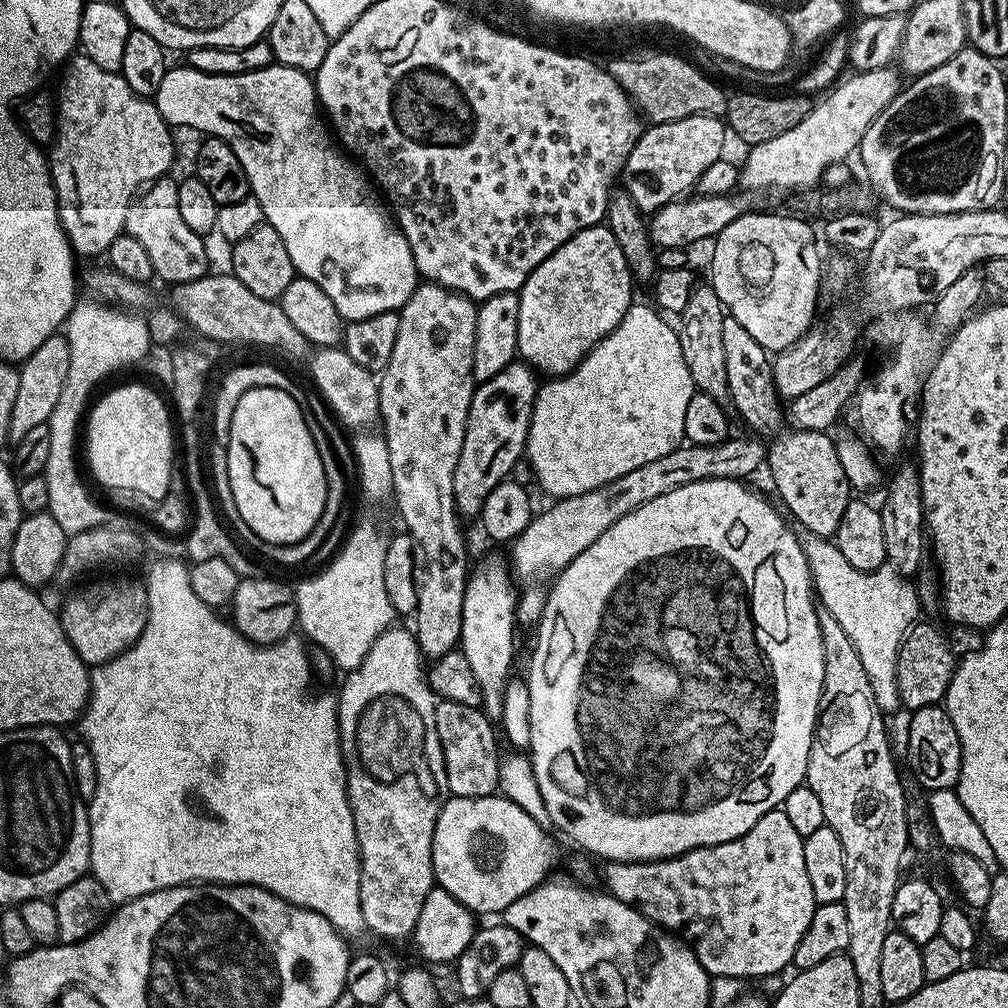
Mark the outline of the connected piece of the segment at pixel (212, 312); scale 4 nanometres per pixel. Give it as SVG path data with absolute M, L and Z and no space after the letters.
M209 274L189 284L177 284L171 289L172 304L177 316L185 325L193 328L205 340L214 340L221 346L227 344L257 344L260 348L281 348L288 356L305 359L312 345L304 334L298 334L294 322L286 318L279 303L266 298L258 298L251 290L246 290L242 282L231 274L215 276Z

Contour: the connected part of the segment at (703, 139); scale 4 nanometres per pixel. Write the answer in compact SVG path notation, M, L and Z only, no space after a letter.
M712 115L690 116L645 127L624 163L623 191L641 214L654 213L671 200L681 199L695 189L706 169L725 155L724 132L726 136L725 121Z

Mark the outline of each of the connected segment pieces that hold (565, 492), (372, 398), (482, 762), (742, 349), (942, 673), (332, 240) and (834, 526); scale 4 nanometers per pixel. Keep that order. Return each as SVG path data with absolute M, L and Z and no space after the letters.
M633 302L626 310L626 314L622 318L622 322L615 330L606 338L602 338L595 346L587 352L582 358L582 362L572 372L566 373L565 376L557 376L549 379L548 384L541 383L536 390L536 401L532 407L532 417L530 418L530 426L528 427L528 442L526 445L526 463L531 468L531 475L534 477L535 483L540 483L540 488L546 495L552 496L548 498L563 498L565 496L577 496L578 494L586 494L590 490L598 490L598 486L606 486L606 482L614 482L614 478L622 478L622 474L630 474L630 470L638 470L638 466L646 466L646 462L654 462L657 458L662 458L666 454L670 454L674 449L681 447L685 443L684 427L686 426L686 406L690 403L690 398L697 392L696 384L690 378L690 369L686 367L686 358L682 358L682 346L680 345L680 334L675 327L672 328L667 324L665 317L651 303L640 304Z
M317 347L311 353L307 364L312 371L312 380L316 383L317 390L324 395L324 400L332 407L333 414L346 427L368 430L375 420L377 423L381 419L380 386L377 377L370 370L358 366L358 362L354 362L354 358L350 358L350 354L346 354L343 347Z
M449 700L437 701L435 726L438 727L448 789L452 796L484 797L497 791L501 763L496 736L490 723L491 719L483 709Z
M725 315L722 326L722 343L726 349L726 382L728 383L728 396L731 407L736 407L736 412L753 428L753 433L772 432L782 424L782 397L776 390L776 383L772 381L772 360L770 354L762 346L758 346L757 340L741 326L734 317Z
M917 622L908 629L908 635L899 650L897 660L897 687L901 705L913 712L927 705L940 704L948 693L958 656L952 653L952 644L932 624Z
M275 62L269 64L266 68L259 68L253 72L239 72L233 76L215 76L209 72L200 72L196 68L187 66L181 66L181 68L169 67L165 71L162 83L158 85L154 103L158 114L162 114L164 121L173 129L193 128L196 132L204 132L200 134L205 137L217 136L222 138L232 147L234 154L238 154L238 162L242 162L242 170L246 170L251 195L256 196L258 202L262 202L265 221L270 226L274 226L274 230L278 230L282 242L286 242L286 251L290 253L290 262L296 268L297 273L303 279L322 286L322 290L326 290L326 298L330 298L330 302L334 302L338 314L345 321L351 322L370 318L374 314L395 312L404 307L406 301L411 298L413 290L418 286L418 273L414 266L414 258L410 254L410 246L406 242L404 233L400 231L400 225L390 215L389 209L378 199L369 177L355 163L352 163L353 165L348 164L349 157L330 139L329 129L322 123L322 112L318 107L316 98L316 86L309 73L297 68L287 68L284 64Z
M801 428L787 431L766 448L766 472L768 468L772 484L780 495L779 503L784 503L788 507L787 515L795 523L806 526L806 530L814 530L819 536L835 537L850 499L850 485L846 470L842 470L842 461L838 459L836 440L828 432Z

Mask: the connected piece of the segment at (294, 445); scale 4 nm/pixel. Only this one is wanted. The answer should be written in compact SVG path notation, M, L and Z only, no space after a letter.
M257 387L242 395L230 422L228 488L240 520L264 544L293 544L322 518L326 506L324 458L314 446L301 401L282 390Z

